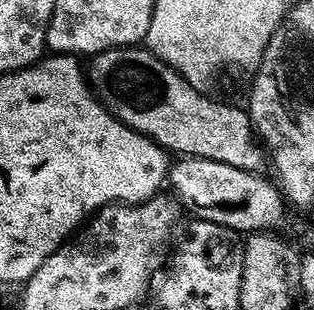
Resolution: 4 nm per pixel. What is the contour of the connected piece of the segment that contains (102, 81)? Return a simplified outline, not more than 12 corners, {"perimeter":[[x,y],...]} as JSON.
{"perimeter":[[149,49],[93,56],[119,122],[182,157],[251,173],[245,110],[216,105]]}

